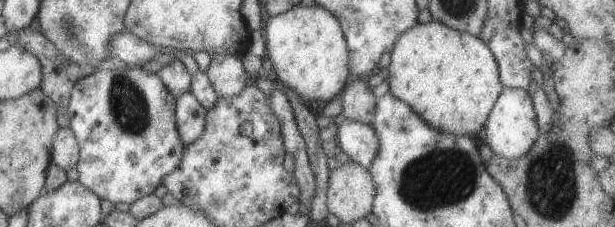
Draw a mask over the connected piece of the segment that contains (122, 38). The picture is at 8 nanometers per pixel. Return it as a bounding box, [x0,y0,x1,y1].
[109,31,159,67]

